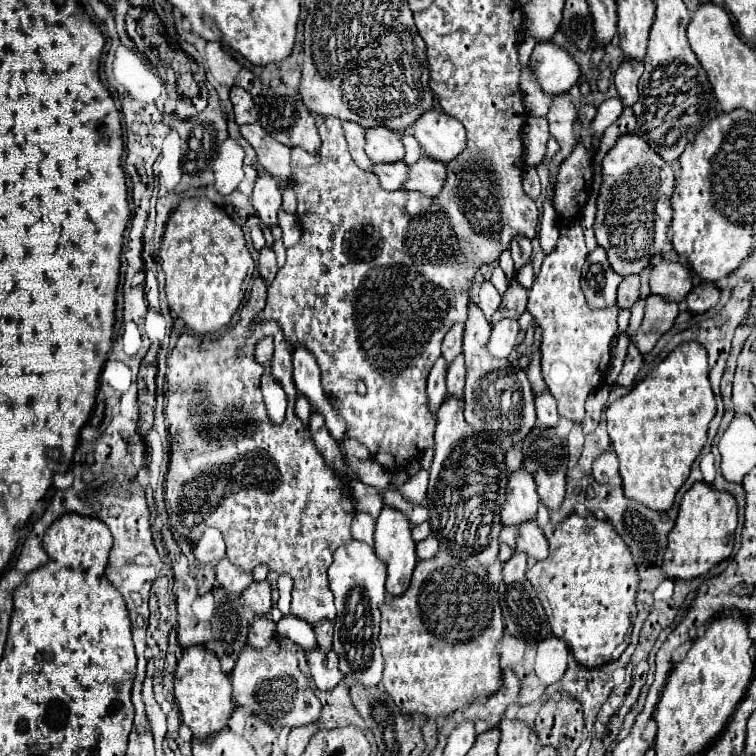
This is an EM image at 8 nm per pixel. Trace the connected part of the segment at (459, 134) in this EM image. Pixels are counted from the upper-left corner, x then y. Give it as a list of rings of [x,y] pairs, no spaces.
[[[431,108],[413,124],[413,134],[423,152],[439,162],[451,162],[465,148],[465,128],[443,110]]]

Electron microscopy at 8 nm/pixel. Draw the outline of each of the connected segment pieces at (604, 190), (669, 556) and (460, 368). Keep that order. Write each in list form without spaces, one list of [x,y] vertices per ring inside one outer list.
[[[623,134],[605,154],[601,162],[595,238],[597,244],[607,252],[607,260],[617,274],[639,274],[651,264],[651,258],[661,252],[673,216],[673,188],[675,178],[671,166],[657,152],[653,152],[643,138]]]
[[[705,482],[693,484],[679,506],[677,522],[669,532],[669,544],[663,556],[663,574],[673,580],[693,580],[709,572],[719,562],[727,560],[735,546],[735,528],[737,528],[737,504],[735,498],[727,492],[719,492]]]
[[[459,354],[449,364],[449,372],[447,372],[447,392],[461,396],[463,394],[463,386],[465,386],[465,360]]]

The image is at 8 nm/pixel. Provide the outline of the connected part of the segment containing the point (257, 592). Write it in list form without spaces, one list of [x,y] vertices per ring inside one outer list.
[[[269,580],[263,582],[251,582],[251,586],[245,588],[243,598],[251,604],[253,612],[259,616],[267,616],[271,612],[271,584]]]

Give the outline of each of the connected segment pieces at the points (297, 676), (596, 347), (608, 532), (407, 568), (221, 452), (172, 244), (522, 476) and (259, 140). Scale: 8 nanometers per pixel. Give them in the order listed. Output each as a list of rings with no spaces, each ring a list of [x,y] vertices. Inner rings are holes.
[[[281,636],[273,638],[263,650],[247,644],[245,650],[241,650],[231,672],[233,696],[237,706],[247,708],[251,714],[259,716],[271,726],[285,724],[287,728],[297,728],[315,722],[321,712],[321,702],[313,694],[307,676],[299,670],[295,652],[297,646],[293,646],[293,642],[285,642],[285,638]]]
[[[577,220],[561,224],[557,246],[545,256],[539,276],[529,290],[527,310],[543,330],[541,342],[541,370],[543,380],[551,394],[557,398],[559,414],[567,420],[581,422],[585,418],[587,396],[605,380],[605,368],[609,366],[611,340],[619,334],[617,306],[605,310],[589,308],[579,278],[581,266],[587,258],[583,230]]]
[[[593,514],[567,516],[549,536],[549,556],[539,560],[527,572],[537,598],[541,600],[551,630],[557,638],[561,638],[573,652],[575,660],[587,668],[603,666],[605,662],[617,660],[623,650],[629,646],[631,636],[631,618],[635,618],[635,594],[639,586],[637,568],[631,556],[631,550],[613,530],[609,520],[599,520]]]
[[[385,506],[375,522],[375,552],[377,556],[385,562],[387,566],[387,594],[389,596],[401,596],[409,582],[413,568],[417,564],[417,554],[415,554],[415,542],[411,538],[411,524],[407,516],[391,506]]]
[[[257,278],[251,286],[251,292],[249,292],[249,300],[247,304],[241,308],[241,314],[239,314],[239,322],[232,330],[229,330],[223,336],[215,338],[203,338],[203,336],[191,336],[191,334],[181,334],[171,356],[169,356],[169,364],[167,364],[167,374],[165,374],[165,380],[167,380],[167,408],[165,408],[165,418],[167,418],[167,424],[169,424],[169,446],[171,446],[171,454],[169,454],[169,472],[167,472],[167,480],[165,480],[165,498],[169,502],[169,522],[171,522],[171,528],[185,534],[185,538],[189,542],[197,542],[203,534],[205,528],[209,526],[215,526],[223,532],[225,536],[225,544],[227,544],[227,558],[241,566],[243,570],[253,570],[255,566],[259,564],[267,564],[269,570],[275,570],[279,574],[291,574],[295,584],[293,584],[293,600],[291,600],[291,614],[307,620],[309,624],[317,624],[319,620],[333,620],[335,618],[335,604],[333,604],[333,594],[329,590],[329,584],[327,584],[327,568],[331,566],[333,562],[333,552],[335,548],[339,548],[341,544],[347,544],[351,540],[351,520],[353,520],[353,514],[355,514],[355,508],[353,508],[353,502],[351,502],[351,496],[349,496],[349,486],[345,484],[345,480],[335,474],[327,464],[325,460],[321,458],[321,452],[317,450],[317,446],[313,446],[313,438],[309,434],[309,426],[305,426],[297,414],[295,414],[295,385],[293,381],[293,364],[292,353],[289,346],[285,346],[285,336],[280,328],[280,325],[275,321],[262,321],[259,320],[259,312],[265,308],[265,294],[267,294],[267,288],[265,288],[265,280],[263,278]],[[265,336],[275,336],[275,362],[273,362],[273,368],[271,368],[271,376],[283,386],[285,394],[287,394],[287,412],[285,412],[285,420],[281,424],[275,424],[271,422],[269,414],[267,414],[267,408],[265,408],[265,400],[263,400],[263,394],[261,394],[261,376],[263,376],[263,366],[255,362],[253,358],[253,350],[255,350],[255,344],[265,338]]]
[[[207,198],[179,202],[165,226],[159,258],[167,278],[169,308],[195,334],[215,334],[231,322],[255,270],[241,226]]]
[[[525,468],[515,470],[509,476],[505,504],[501,510],[503,526],[519,526],[521,522],[535,518],[537,506],[539,506],[539,496],[535,490],[533,476]]]
[[[259,122],[247,124],[239,128],[241,136],[253,146],[259,158],[259,170],[269,172],[275,178],[289,180],[291,178],[291,168],[289,168],[289,154],[291,148],[279,144],[275,138],[271,138]]]

